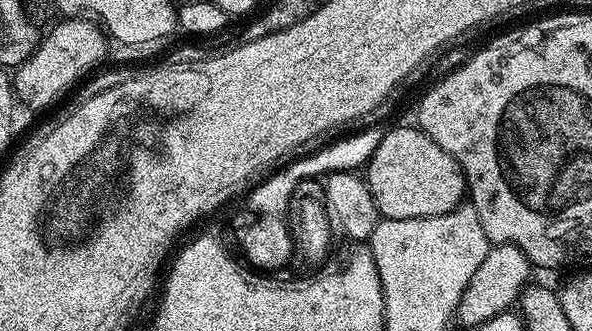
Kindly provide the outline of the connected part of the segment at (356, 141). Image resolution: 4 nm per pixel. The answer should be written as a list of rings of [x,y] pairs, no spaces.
[[[372,125],[369,127],[364,128],[366,130],[360,131],[354,135],[350,135],[348,137],[344,137],[324,148],[322,148],[320,151],[308,155],[302,159],[296,160],[294,163],[290,164],[288,167],[278,171],[275,170],[268,179],[264,180],[250,195],[248,199],[248,207],[249,209],[254,213],[259,213],[259,224],[261,226],[267,226],[269,221],[275,220],[278,217],[285,220],[288,215],[288,209],[292,207],[292,201],[290,205],[290,199],[294,193],[294,191],[297,189],[298,185],[302,182],[304,182],[306,179],[312,179],[314,177],[324,177],[332,172],[338,172],[338,171],[356,171],[360,168],[363,168],[366,163],[369,162],[370,157],[372,153],[375,152],[375,149],[377,145],[380,145],[380,141],[383,140],[383,137],[385,135],[385,132],[380,129],[379,126]]]

